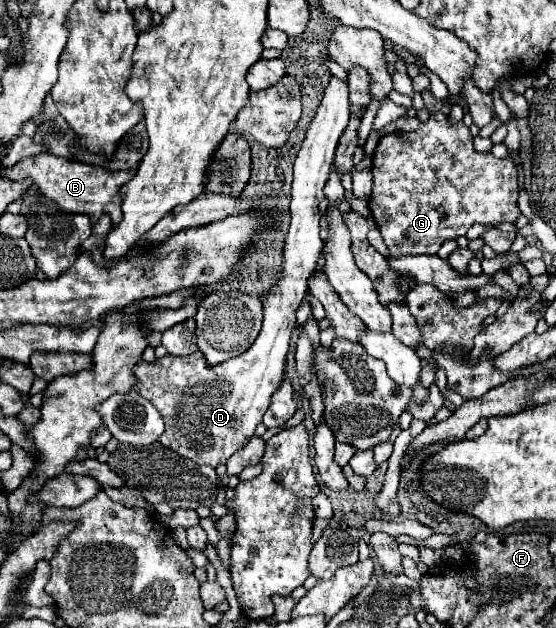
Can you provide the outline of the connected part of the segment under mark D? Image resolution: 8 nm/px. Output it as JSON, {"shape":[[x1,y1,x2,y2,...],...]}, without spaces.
{"shape":[[331,78,323,100,319,104,317,114,313,116,313,122,307,130,305,142,295,158,295,178,293,178,293,192,291,192,291,206,289,206,289,214,291,214,291,224,285,236,285,246,283,246,283,270,281,276,277,278,277,282,273,284,273,288,265,294,263,300,263,328,259,338,255,340,255,344,235,356,229,358,217,366,211,366,203,354,193,352,189,356,163,356,157,358,155,362,137,362,135,364,135,390,147,398,163,416,165,420,165,432,161,434,159,442,171,450,175,450,177,454,181,454,183,458,191,460,191,462,199,462,199,466,211,466,217,468,219,464,225,464,229,460,231,454,235,454,237,450,241,450,249,438,255,432,255,426,261,424,265,410,271,404,271,396,273,392,281,386,283,382,283,372,285,372,285,358,289,352,289,342,291,342,291,334,293,328,297,324,295,318,295,310,299,308,301,300,305,298,307,292,307,278,315,272,317,260,321,256,323,250,323,240,319,236,319,220,321,220,321,212,319,212,319,204,321,200,325,200,323,194,323,186,329,178,329,172,333,168,333,156,335,156,335,148,337,148,337,140,343,134,345,126,349,120,349,92,347,92,347,82,339,80,339,78]]}

